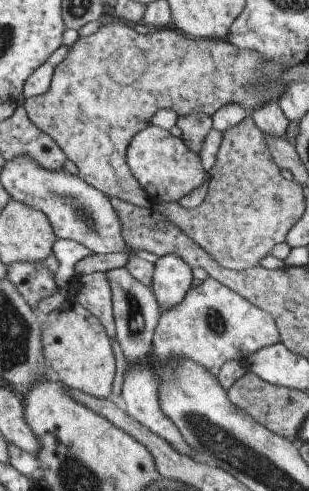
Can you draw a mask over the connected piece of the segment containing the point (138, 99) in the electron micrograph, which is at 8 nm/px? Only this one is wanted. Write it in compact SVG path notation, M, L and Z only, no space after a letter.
M118 20L118 22L107 24L106 26L101 26L98 32L90 35L89 37L82 37L69 52L69 57L66 58L62 64L58 65L55 75L53 76L53 81L48 92L41 95L27 96L26 103L24 104L27 108L30 118L34 121L34 124L47 135L50 135L54 140L59 142L59 145L64 149L66 156L71 160L77 169L79 170L79 175L94 188L101 190L104 194L107 194L111 198L119 198L125 200L126 202L135 204L136 206L151 208L152 202L145 193L140 181L137 176L134 176L133 169L129 167L129 161L127 160L127 150L129 144L132 142L133 138L148 125L148 120L158 109L172 109L177 116L187 115L190 113L204 113L211 115L215 113L220 107L223 107L228 103L236 103L242 105L246 111L250 109L255 109L259 107L262 103L265 103L267 98L267 86L272 88L272 92L276 94L279 92L281 95L282 91L285 90L285 86L288 84L282 84L278 82L278 74L280 70L287 70L290 67L282 67L273 61L266 62L261 60L261 55L258 55L254 51L244 51L242 49L232 46L227 40L214 40L214 39L195 39L186 38L182 34L178 34L174 30L168 29L154 29L151 28L148 33L140 34L127 24L123 20Z

